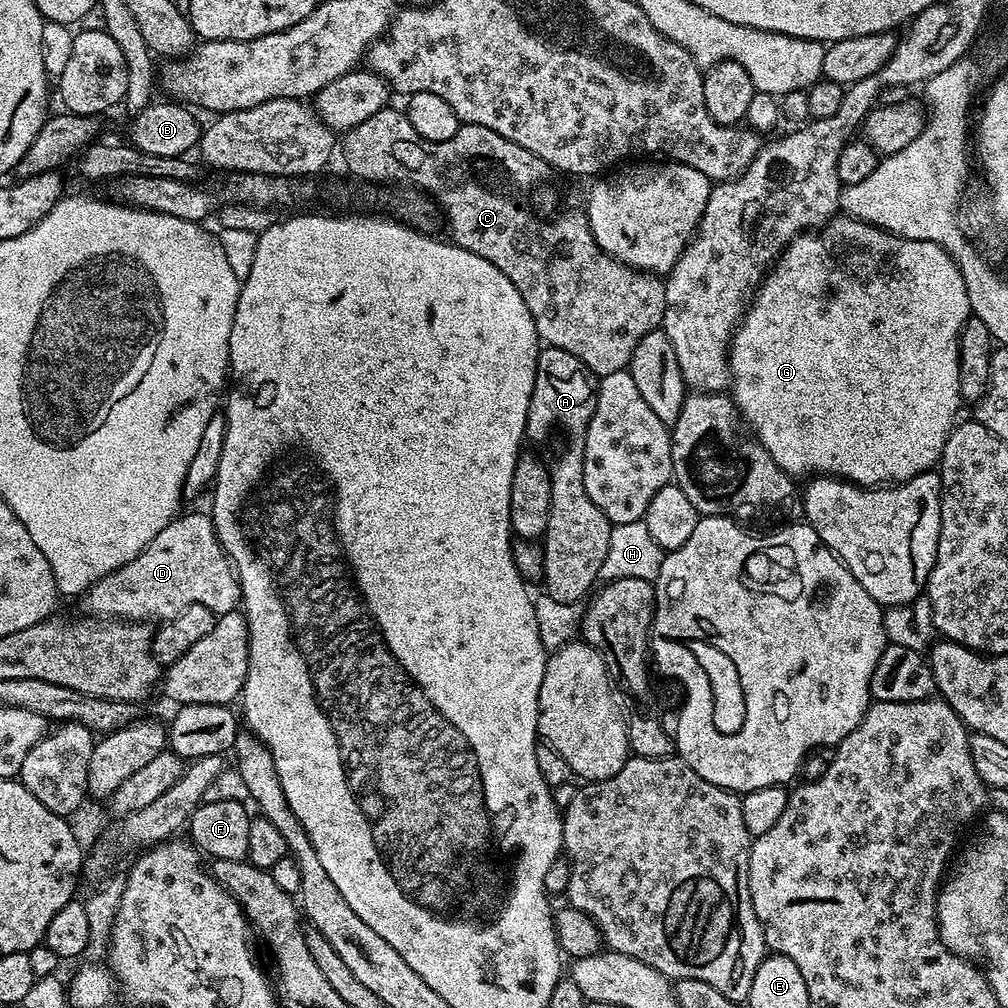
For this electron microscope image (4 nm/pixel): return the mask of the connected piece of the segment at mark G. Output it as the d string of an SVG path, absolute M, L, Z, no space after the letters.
M837 214L819 230L801 232L784 247L776 257L770 271L755 289L746 311L740 318L732 343L728 345L728 375L732 403L741 421L752 427L759 447L765 448L783 472L793 478L816 478L830 476L862 488L875 488L902 484L919 472L933 471L944 453L946 438L957 423L956 411L962 407L958 386L958 362L960 361L960 331L969 316L970 298L966 298L966 282L958 266L934 242L907 240L878 228L855 220L853 216Z

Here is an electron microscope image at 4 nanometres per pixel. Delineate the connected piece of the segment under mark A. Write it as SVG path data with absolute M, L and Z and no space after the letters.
M545 347L536 358L536 381L528 407L526 436L538 447L552 451L548 464L548 529L542 537L542 587L554 602L563 604L579 605L593 591L592 583L600 580L602 562L606 562L606 550L610 550L610 534L614 527L606 514L594 506L590 494L586 494L584 481L586 430L594 414L597 383L598 377L581 360L574 358L574 354L566 354L566 350Z

